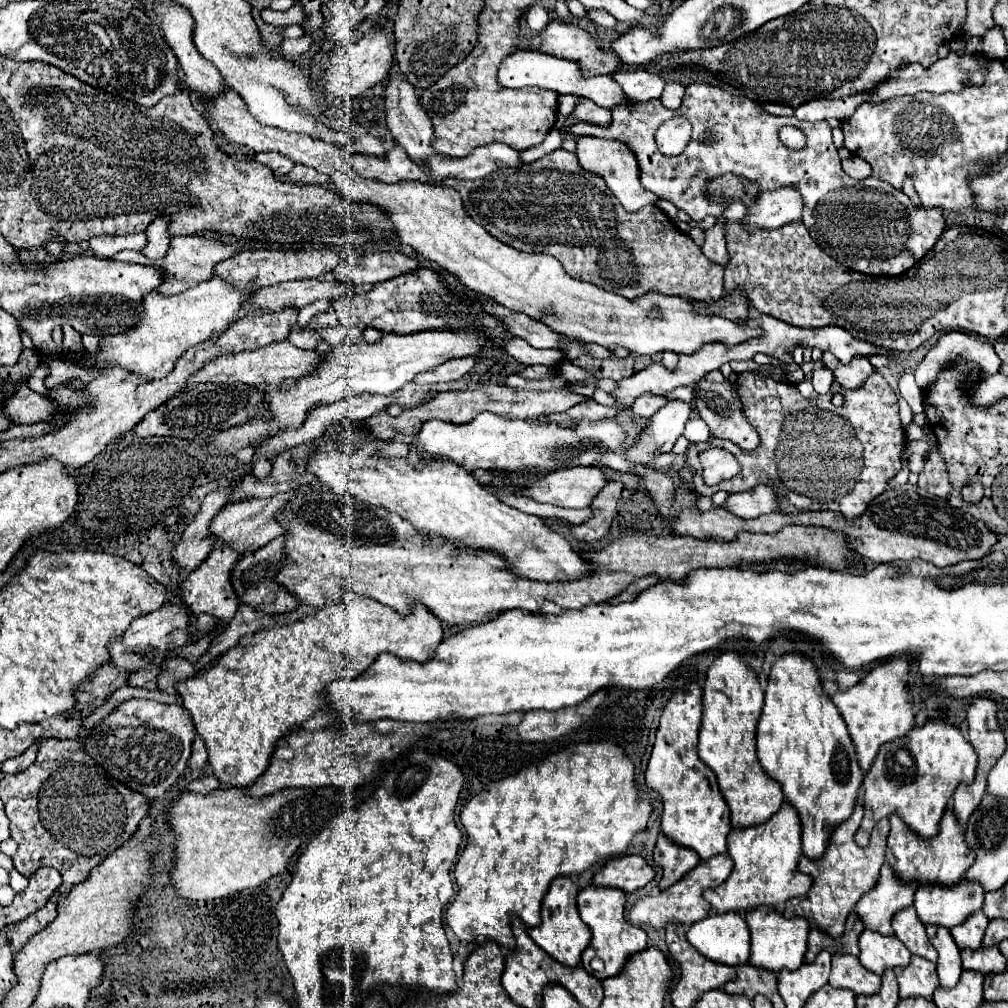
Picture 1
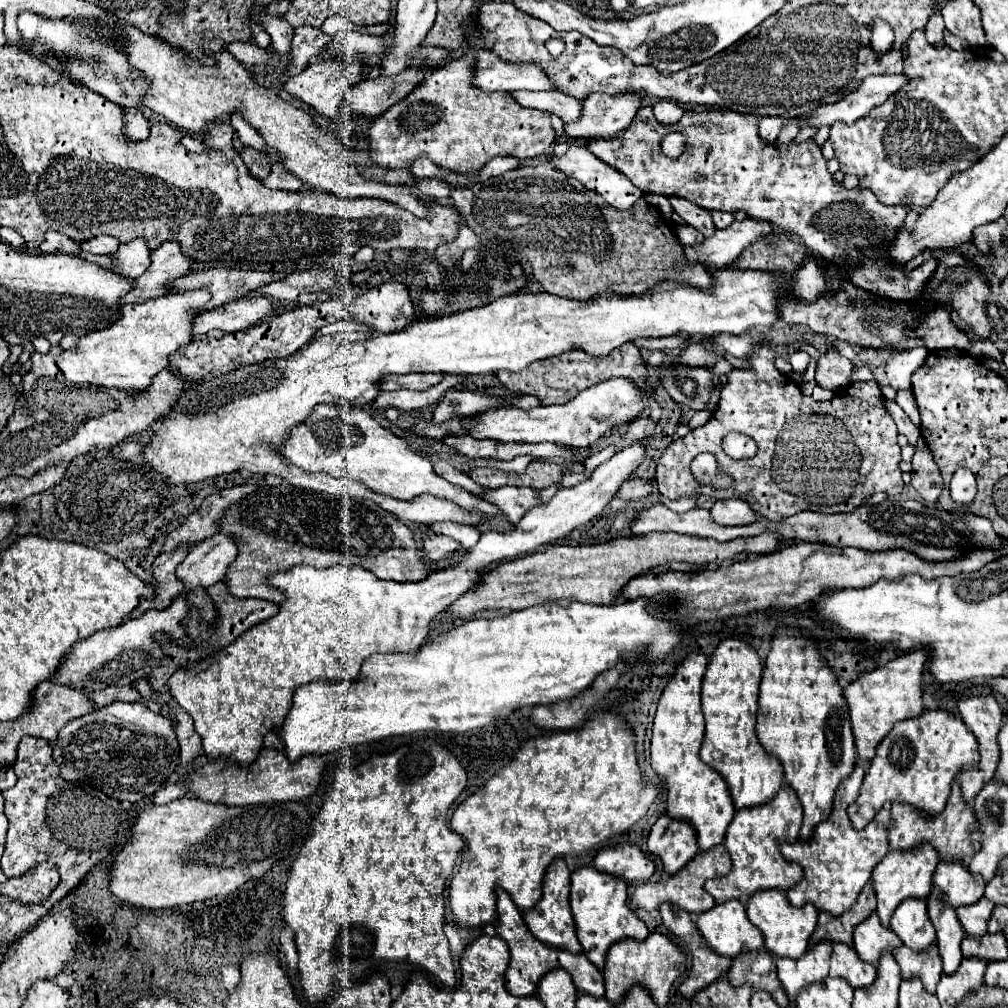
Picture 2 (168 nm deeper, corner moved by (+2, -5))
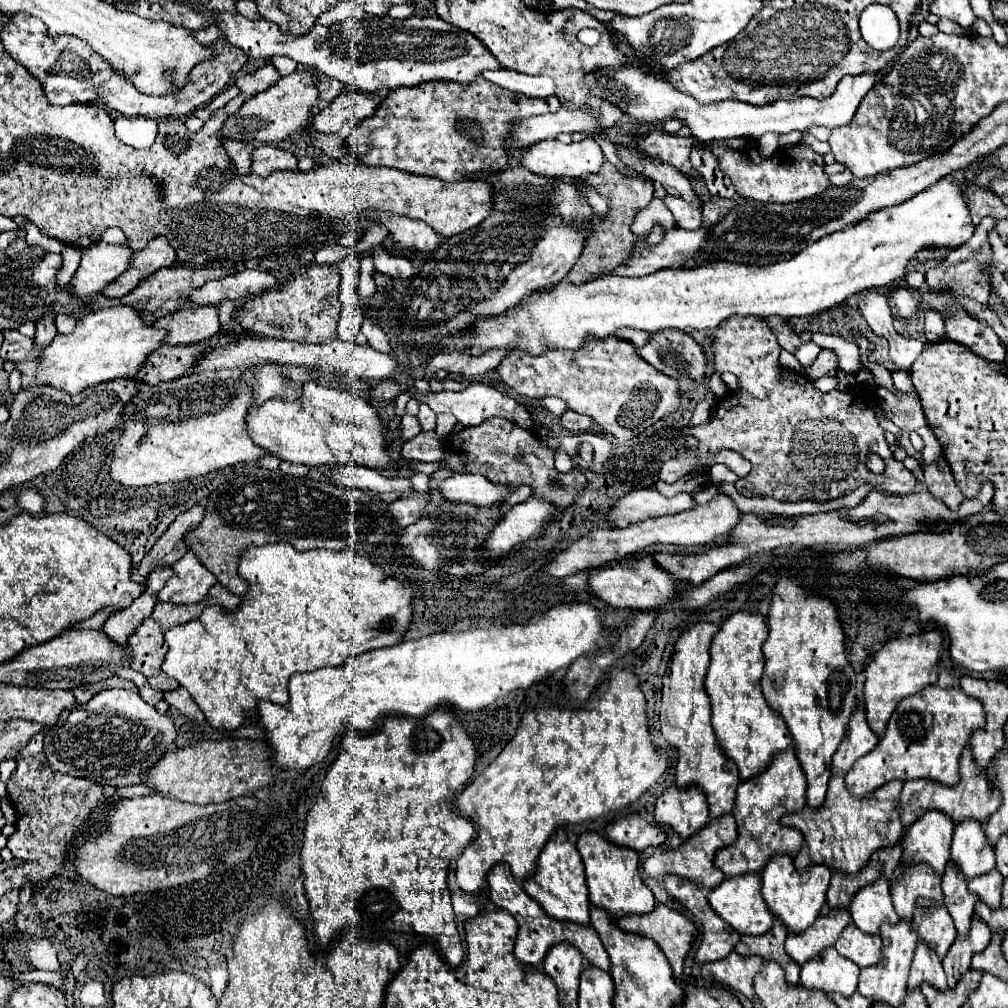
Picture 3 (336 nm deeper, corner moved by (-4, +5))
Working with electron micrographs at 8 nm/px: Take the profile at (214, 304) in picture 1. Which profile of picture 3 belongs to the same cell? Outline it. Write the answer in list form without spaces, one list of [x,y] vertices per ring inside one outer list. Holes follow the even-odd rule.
[[[114,306],[80,318],[70,334],[54,336],[46,348],[34,346],[24,362],[16,362],[16,370],[22,372],[22,390],[44,384],[76,396],[82,390],[102,382],[132,378],[144,364],[146,356],[162,342],[164,330],[144,324],[140,314],[130,306]]]

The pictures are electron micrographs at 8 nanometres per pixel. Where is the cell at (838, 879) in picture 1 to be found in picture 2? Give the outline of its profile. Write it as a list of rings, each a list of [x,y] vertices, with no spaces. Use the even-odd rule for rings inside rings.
[[[856,764],[852,776],[840,784],[840,788],[838,788],[838,792],[836,792],[836,796],[834,796],[834,810],[832,810],[830,818],[828,818],[826,822],[822,822],[822,824],[816,826],[812,840],[810,840],[810,842],[796,842],[796,844],[792,844],[792,846],[786,846],[786,844],[782,846],[784,858],[786,858],[788,862],[796,862],[796,864],[800,864],[800,866],[804,868],[804,878],[802,878],[794,888],[790,888],[790,890],[786,892],[788,902],[790,902],[792,906],[800,908],[800,906],[804,906],[804,904],[812,904],[812,906],[816,906],[820,912],[828,912],[830,916],[842,916],[842,914],[844,914],[846,910],[850,910],[850,908],[854,906],[854,902],[858,900],[862,888],[864,888],[864,886],[868,884],[868,880],[870,880],[870,874],[872,874],[874,866],[888,854],[888,838],[886,838],[886,834],[888,834],[888,824],[890,824],[890,802],[886,802],[884,808],[874,816],[874,820],[872,820],[864,830],[860,830],[860,832],[854,830],[852,824],[850,824],[850,820],[848,820],[846,810],[848,810],[850,804],[856,802],[856,798],[858,798],[858,794],[860,794],[862,778],[864,778],[862,764]]]

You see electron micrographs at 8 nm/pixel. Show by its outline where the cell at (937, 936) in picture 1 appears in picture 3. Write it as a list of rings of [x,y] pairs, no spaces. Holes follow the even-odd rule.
[[[948,862],[946,872],[942,876],[942,890],[944,890],[944,904],[956,924],[956,930],[960,936],[966,936],[970,930],[970,920],[974,912],[974,904],[978,896],[972,896],[968,892],[968,880],[962,876],[960,868],[956,864]]]

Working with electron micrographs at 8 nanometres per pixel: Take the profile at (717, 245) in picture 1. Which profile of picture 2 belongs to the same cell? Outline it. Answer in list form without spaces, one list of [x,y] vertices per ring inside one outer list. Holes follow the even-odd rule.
[[[670,198],[670,204],[674,208],[674,212],[690,226],[694,226],[698,232],[704,234],[704,238],[710,238],[710,234],[714,234],[716,226],[712,222],[712,216],[708,210],[700,208],[700,206],[694,206],[692,202],[688,200],[682,200],[682,198]]]

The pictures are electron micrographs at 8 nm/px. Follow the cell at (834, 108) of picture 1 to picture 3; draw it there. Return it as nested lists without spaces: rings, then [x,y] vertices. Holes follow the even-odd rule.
[[[764,134],[756,142],[760,148],[760,156],[770,156],[772,152],[778,150],[778,136],[776,134]]]

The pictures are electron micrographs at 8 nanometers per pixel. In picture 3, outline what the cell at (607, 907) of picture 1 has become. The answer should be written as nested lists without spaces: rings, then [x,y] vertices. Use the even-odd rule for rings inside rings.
[[[582,832],[576,846],[586,866],[586,884],[594,906],[604,908],[612,918],[622,918],[626,914],[648,914],[654,910],[654,894],[638,874],[638,852],[608,844],[608,840],[604,840],[598,832]]]

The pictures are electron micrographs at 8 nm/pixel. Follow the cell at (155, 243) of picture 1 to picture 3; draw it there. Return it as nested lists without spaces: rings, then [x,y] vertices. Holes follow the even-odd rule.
[[[96,242],[82,250],[80,266],[70,280],[72,294],[78,298],[98,294],[106,284],[116,280],[128,268],[130,256],[130,246],[110,246],[106,242]]]

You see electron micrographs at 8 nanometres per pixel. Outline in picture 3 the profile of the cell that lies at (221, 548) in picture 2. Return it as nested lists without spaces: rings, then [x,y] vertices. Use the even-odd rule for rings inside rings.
[[[186,552],[174,566],[174,578],[166,582],[166,586],[158,594],[158,602],[172,602],[172,604],[194,604],[200,602],[208,588],[216,584],[212,572],[208,572],[200,560],[192,552]]]

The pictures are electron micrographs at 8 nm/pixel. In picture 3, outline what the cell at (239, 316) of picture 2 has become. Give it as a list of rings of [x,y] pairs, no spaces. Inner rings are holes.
[[[188,306],[172,312],[152,324],[166,330],[164,342],[170,346],[200,344],[214,336],[218,328],[218,306]]]

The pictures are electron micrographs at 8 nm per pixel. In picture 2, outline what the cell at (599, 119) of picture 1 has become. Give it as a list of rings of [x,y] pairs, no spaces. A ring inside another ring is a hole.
[[[518,90],[512,92],[514,100],[526,108],[538,108],[538,110],[548,110],[554,116],[560,116],[564,122],[578,122],[582,116],[582,102],[578,98],[570,98],[562,92],[528,92],[528,90]]]

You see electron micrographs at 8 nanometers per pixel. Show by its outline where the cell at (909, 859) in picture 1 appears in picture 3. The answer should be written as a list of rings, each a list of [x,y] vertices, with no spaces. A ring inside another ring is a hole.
[[[966,746],[962,752],[962,760],[960,760],[960,782],[958,784],[946,786],[946,784],[926,780],[926,778],[904,782],[902,796],[900,796],[900,818],[902,818],[904,828],[908,828],[926,810],[942,810],[954,822],[962,822],[966,818],[976,818],[980,822],[986,822],[996,812],[998,806],[1000,806],[1000,792],[996,792],[996,788],[988,784],[988,774],[976,768],[976,762],[972,760],[972,750]]]

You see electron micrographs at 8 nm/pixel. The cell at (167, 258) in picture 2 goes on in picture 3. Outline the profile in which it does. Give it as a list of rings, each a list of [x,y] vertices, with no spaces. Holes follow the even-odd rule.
[[[154,238],[146,244],[144,250],[132,252],[130,266],[124,274],[120,274],[112,284],[102,288],[102,294],[108,298],[122,298],[132,292],[140,280],[148,278],[160,268],[170,268],[176,262],[176,252],[168,246],[164,238]]]

